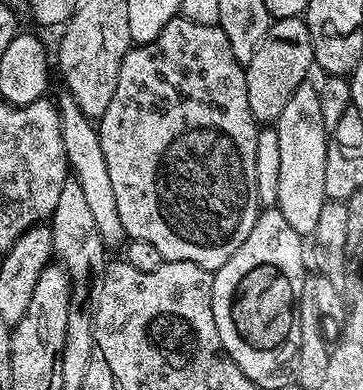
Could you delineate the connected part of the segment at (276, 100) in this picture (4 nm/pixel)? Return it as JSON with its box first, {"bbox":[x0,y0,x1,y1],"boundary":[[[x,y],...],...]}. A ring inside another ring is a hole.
{"bbox":[245,16,314,126],"boundary":[[[290,16],[284,20],[275,20],[257,46],[257,54],[253,54],[245,66],[249,110],[256,124],[271,126],[278,121],[281,110],[285,110],[285,102],[289,102],[293,90],[308,79],[307,71],[312,71],[314,63],[313,42],[306,19]]]}

